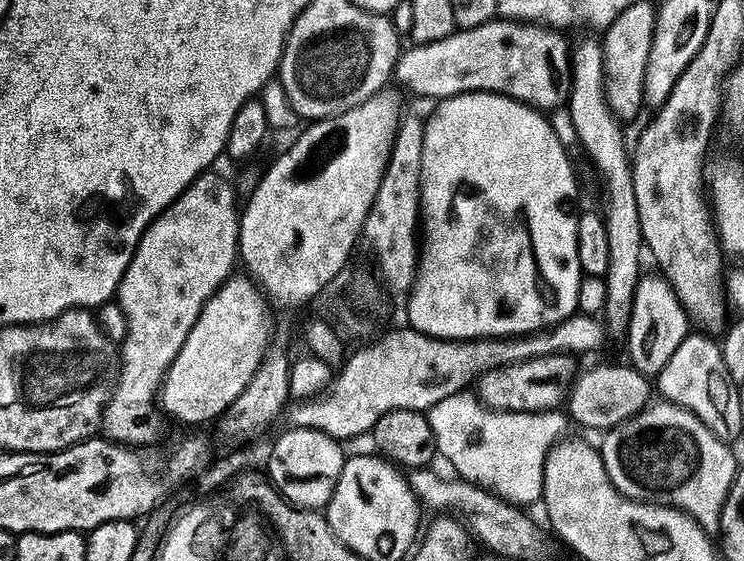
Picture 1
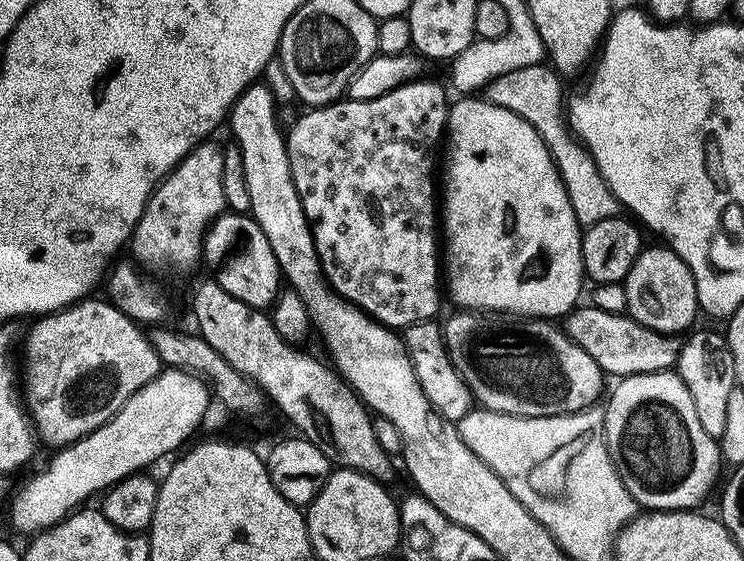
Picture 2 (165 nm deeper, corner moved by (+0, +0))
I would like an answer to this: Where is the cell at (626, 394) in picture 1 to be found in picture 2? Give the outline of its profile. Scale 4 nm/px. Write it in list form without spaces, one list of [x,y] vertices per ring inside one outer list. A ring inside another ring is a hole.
[[[460,310],[443,325],[444,345],[458,374],[472,391],[473,401],[483,411],[497,417],[510,416],[521,420],[548,420],[551,416],[571,416],[601,403],[606,374],[568,337],[559,323],[509,316],[498,312]]]

